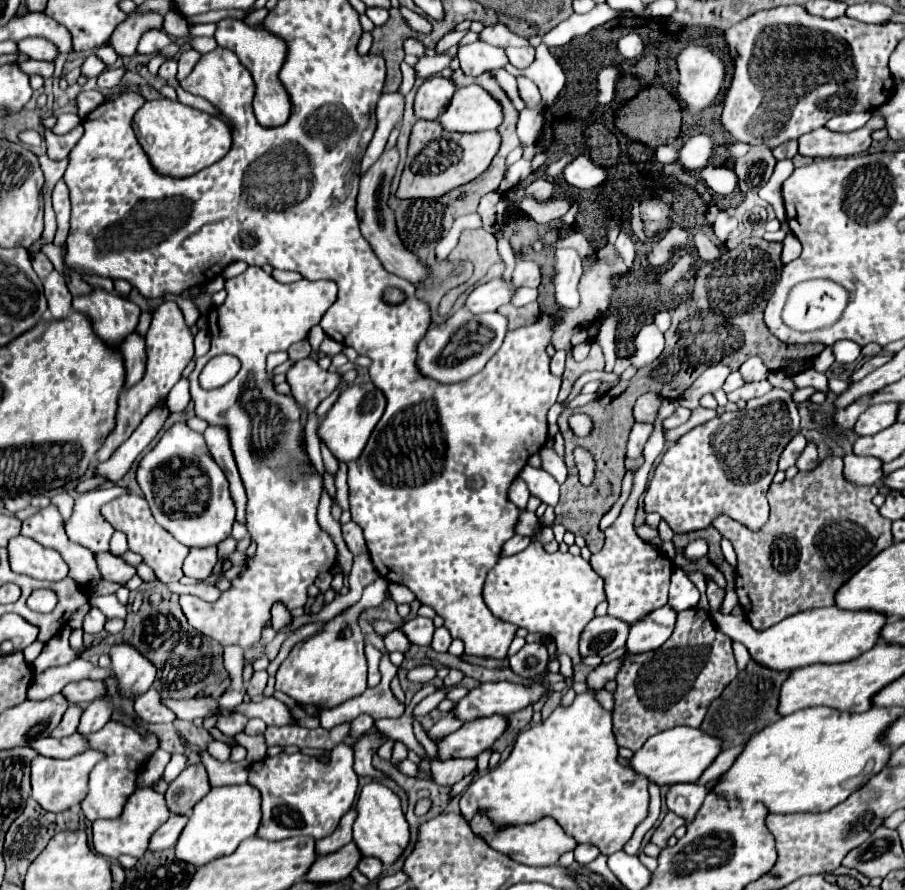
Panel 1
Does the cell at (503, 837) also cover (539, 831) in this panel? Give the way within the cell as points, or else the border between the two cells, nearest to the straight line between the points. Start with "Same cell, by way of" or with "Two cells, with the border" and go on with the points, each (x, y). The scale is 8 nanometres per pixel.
Same cell, by way of (508, 842)

